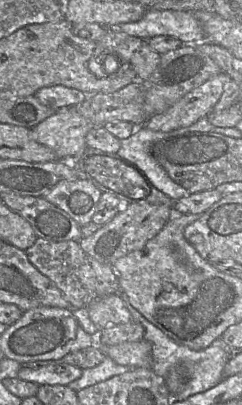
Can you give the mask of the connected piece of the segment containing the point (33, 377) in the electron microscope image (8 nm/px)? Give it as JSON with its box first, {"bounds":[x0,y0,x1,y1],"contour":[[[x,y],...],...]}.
{"bounds":[18,364,82,385],"contour":[[[69,364],[51,365],[37,370],[22,368],[19,370],[18,379],[33,382],[37,385],[63,385],[79,379],[82,369]]]}

